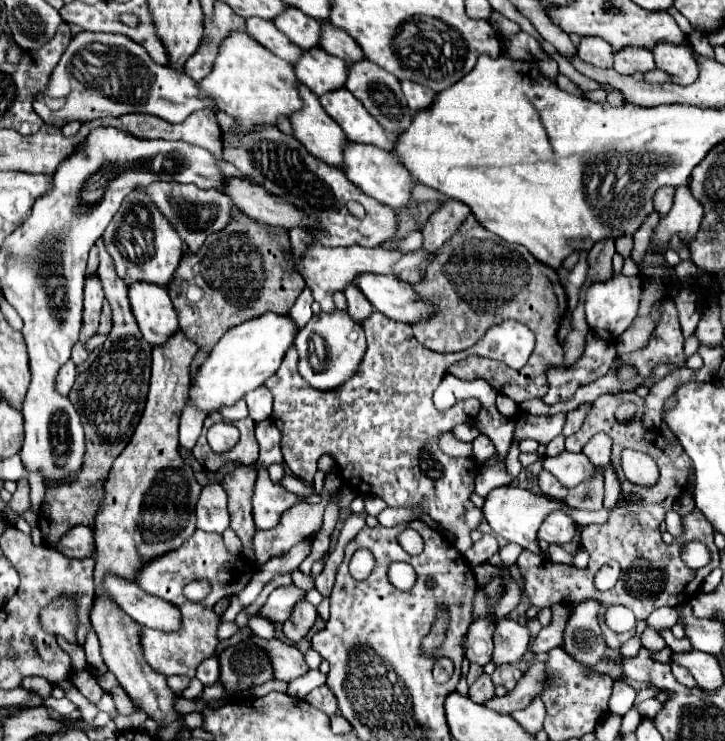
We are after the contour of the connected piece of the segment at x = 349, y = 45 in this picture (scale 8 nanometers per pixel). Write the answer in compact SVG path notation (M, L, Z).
M320 22L322 24L322 50L328 54L342 58L346 64L354 64L364 60L362 48L350 38L344 30L332 26L330 22Z

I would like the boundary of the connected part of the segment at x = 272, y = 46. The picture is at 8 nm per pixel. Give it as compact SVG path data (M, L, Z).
M248 18L246 28L254 40L258 40L264 48L268 48L282 60L294 64L298 62L298 56L302 56L302 50L294 42L290 42L290 38L286 38L280 30L276 30L272 22L266 22L262 18Z

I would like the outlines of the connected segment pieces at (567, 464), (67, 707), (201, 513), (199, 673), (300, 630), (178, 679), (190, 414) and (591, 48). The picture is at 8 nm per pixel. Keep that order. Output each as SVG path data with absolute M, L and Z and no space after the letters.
M560 452L554 458L544 456L542 458L542 468L552 472L564 486L576 486L578 482L584 482L586 478L590 478L590 474L594 474L594 466L590 464L590 460L580 452Z
M50 696L44 701L44 706L53 709L63 717L68 717L71 712L77 709L77 706L66 697L55 699Z
M206 484L202 488L198 506L198 528L204 532L224 532L230 526L230 514L226 510L226 492L220 484Z
M206 658L206 662L202 662L196 670L196 678L204 684L204 686L212 686L218 682L218 658Z
M302 600L294 608L292 616L284 622L282 630L284 630L286 638L296 644L296 642L300 642L310 632L310 628L312 628L314 622L316 622L316 608L308 600Z
M170 676L168 678L168 686L172 688L172 692L174 694L182 694L184 692L184 688L190 684L190 678L186 678L186 676Z
M186 404L186 408L182 410L182 416L180 416L180 446L184 450L192 450L194 448L194 442L200 436L204 418L206 418L206 414L198 412L190 404Z
M580 38L578 56L598 68L612 68L614 64L614 48L602 38Z

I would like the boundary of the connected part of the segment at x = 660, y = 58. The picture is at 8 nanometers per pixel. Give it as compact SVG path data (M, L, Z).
M658 44L654 50L654 60L658 70L666 72L674 84L688 86L698 78L698 64L694 62L690 50L686 46L674 44Z

